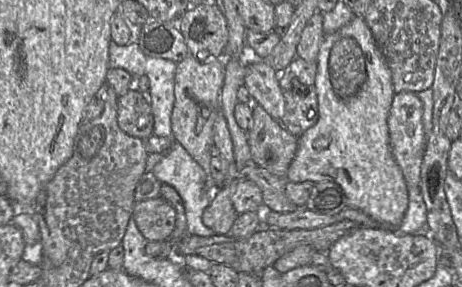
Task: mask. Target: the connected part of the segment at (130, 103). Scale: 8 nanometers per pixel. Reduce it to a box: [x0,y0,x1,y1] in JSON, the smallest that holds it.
[117,88,154,140]

